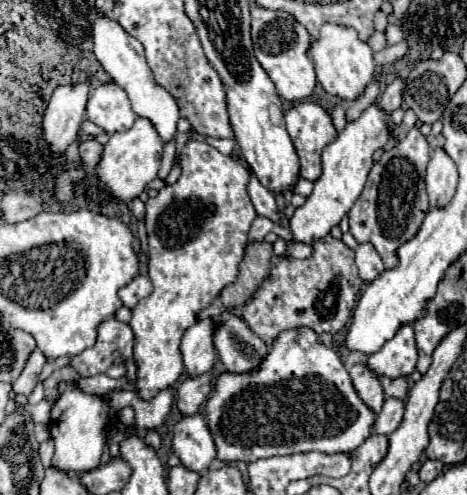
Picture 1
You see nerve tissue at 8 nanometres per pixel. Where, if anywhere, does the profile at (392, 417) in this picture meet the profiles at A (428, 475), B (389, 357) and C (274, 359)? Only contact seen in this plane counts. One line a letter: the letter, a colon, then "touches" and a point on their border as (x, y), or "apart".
A: apart
B: apart
C: touches (374, 424)

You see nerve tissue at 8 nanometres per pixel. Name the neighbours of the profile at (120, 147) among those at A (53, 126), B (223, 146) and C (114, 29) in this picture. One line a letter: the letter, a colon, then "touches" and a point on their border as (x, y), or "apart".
A: apart
B: apart
C: touches (154, 127)

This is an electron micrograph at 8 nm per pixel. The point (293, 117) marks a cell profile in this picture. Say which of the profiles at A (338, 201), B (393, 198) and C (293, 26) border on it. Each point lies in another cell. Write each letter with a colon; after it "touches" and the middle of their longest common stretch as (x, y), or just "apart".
A: touches (321, 155)
B: apart
C: touches (301, 100)

